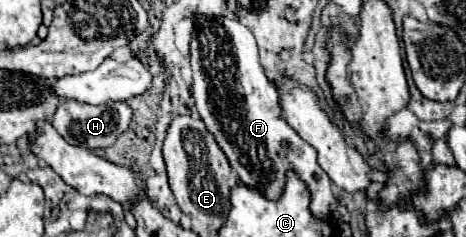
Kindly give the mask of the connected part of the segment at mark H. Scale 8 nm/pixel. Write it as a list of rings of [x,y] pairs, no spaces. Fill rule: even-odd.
[[[64,100],[52,120],[56,132],[72,146],[84,146],[88,150],[110,148],[120,134],[124,134],[132,120],[132,108],[126,102],[106,102],[100,106],[90,106],[78,100]],[[74,122],[74,124],[72,124]]]

